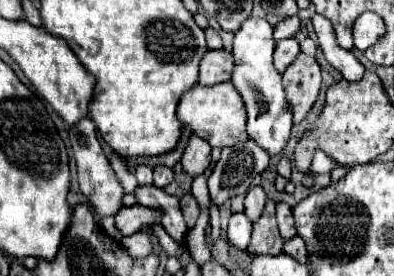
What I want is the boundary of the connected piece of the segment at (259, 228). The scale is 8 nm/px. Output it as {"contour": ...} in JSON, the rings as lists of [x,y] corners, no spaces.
{"contour":[[[267,201],[261,219],[253,225],[253,237],[247,251],[255,257],[277,255],[277,253],[283,253],[283,243],[285,241],[279,235],[277,219],[275,219],[275,201]]]}

